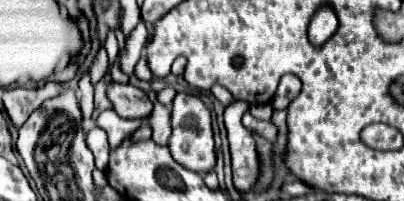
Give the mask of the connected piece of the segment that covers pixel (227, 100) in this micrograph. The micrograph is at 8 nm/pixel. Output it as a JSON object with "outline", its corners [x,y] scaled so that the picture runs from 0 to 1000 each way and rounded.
{"outline":[[[530,423],[520,453],[557,532],[569,522],[569,512],[582,498],[574,468],[545,423]]]}

